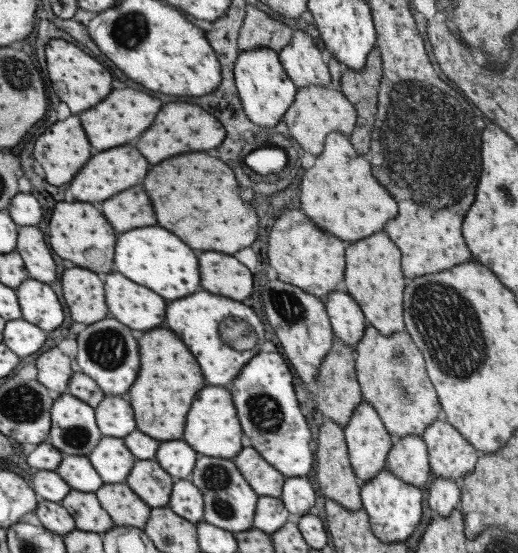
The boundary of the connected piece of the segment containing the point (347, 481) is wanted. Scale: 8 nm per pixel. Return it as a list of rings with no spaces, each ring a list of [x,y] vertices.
[[[324,419],[317,433],[317,451],[315,451],[315,473],[317,485],[322,494],[343,506],[346,510],[357,510],[360,502],[360,482],[351,469],[344,440],[342,427],[333,420]]]

